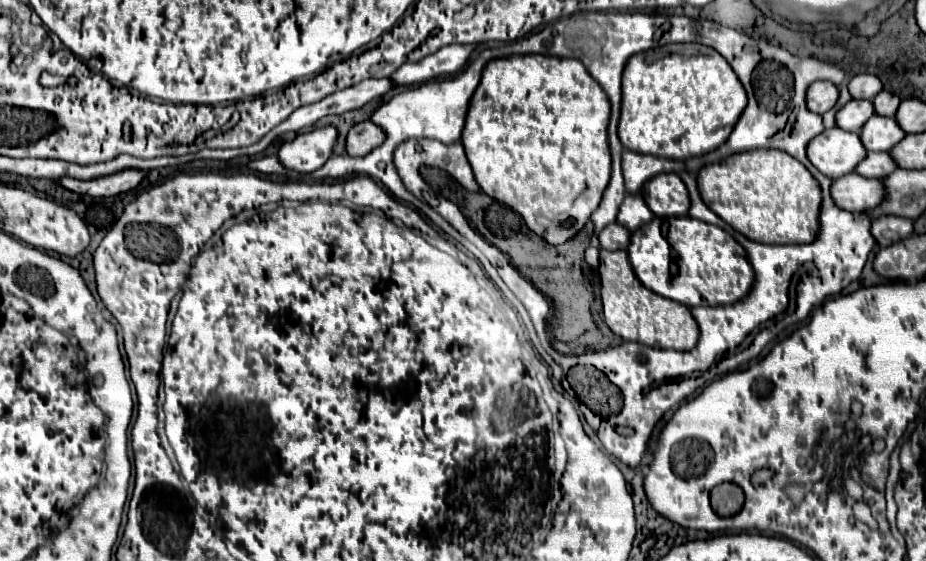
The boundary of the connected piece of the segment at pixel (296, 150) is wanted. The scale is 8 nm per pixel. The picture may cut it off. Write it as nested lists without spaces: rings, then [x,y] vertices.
[[[332,125],[300,133],[296,139],[284,143],[278,151],[278,159],[294,171],[312,173],[322,167],[336,145],[336,129]]]

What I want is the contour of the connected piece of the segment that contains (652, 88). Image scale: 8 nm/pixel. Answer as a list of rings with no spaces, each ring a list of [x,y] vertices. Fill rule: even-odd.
[[[700,43],[664,45],[626,63],[618,135],[630,151],[686,161],[724,145],[746,105],[746,89],[716,49]]]

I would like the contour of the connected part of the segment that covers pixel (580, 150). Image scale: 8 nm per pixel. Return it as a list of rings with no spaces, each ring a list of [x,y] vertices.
[[[514,55],[490,61],[470,101],[462,145],[474,177],[484,193],[518,211],[534,233],[550,245],[562,245],[584,229],[610,181],[608,147],[610,101],[578,59],[546,55]]]

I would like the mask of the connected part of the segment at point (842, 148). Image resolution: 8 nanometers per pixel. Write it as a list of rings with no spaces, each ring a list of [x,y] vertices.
[[[832,127],[822,131],[808,145],[808,159],[812,165],[830,179],[838,179],[852,173],[856,165],[866,157],[866,149],[858,133]]]

